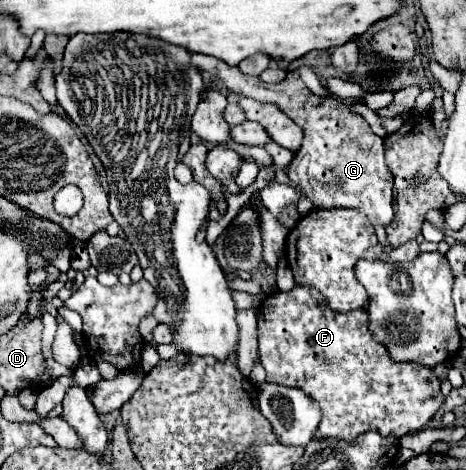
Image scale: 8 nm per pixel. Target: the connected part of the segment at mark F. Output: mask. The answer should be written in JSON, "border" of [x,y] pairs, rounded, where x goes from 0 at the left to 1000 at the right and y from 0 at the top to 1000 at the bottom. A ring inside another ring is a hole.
{"border":[[[633,606],[624,619],[577,623],[552,657],[556,760],[573,789],[573,811],[616,823],[642,823],[672,845],[693,874],[676,934],[723,930],[758,938],[766,926],[809,913],[822,930],[865,930],[899,917],[951,862],[946,811],[929,785],[899,772],[843,772],[822,734],[800,726],[783,657],[727,666],[702,653],[697,632],[655,606]]]}

